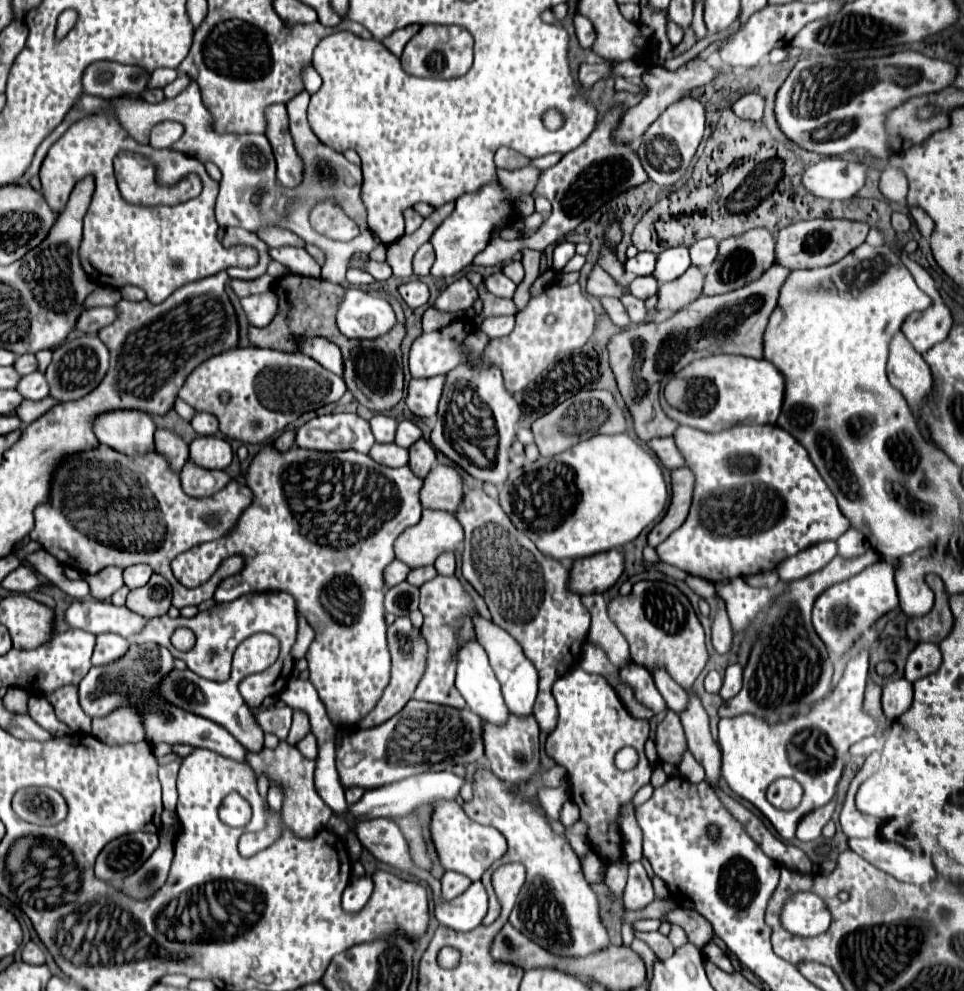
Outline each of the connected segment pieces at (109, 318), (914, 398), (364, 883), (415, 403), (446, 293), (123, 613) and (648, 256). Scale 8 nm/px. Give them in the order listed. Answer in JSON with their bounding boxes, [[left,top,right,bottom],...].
[[76,307,116,335],[886,331,932,407],[342,875,372,911],[406,377,444,417],[434,277,478,311],[66,599,146,637],[624,253,656,277]]

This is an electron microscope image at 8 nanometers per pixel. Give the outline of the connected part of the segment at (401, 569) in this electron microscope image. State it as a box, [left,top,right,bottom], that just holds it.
[384,561,410,587]

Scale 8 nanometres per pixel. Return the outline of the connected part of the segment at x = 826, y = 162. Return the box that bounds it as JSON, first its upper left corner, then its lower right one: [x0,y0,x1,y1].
[802,157,866,201]

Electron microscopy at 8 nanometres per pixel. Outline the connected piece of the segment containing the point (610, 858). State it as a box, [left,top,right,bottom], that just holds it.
[546,667,652,871]

